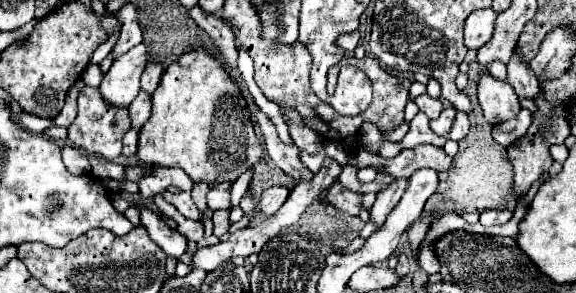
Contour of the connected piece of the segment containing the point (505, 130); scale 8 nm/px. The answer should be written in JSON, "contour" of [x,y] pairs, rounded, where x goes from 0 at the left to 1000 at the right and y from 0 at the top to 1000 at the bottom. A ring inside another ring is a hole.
{"contour":[[[906,369],[906,375],[896,389],[896,403],[858,423],[858,430],[854,430],[854,464],[858,464],[858,478],[868,485],[872,498],[885,498],[889,485],[896,485],[899,471],[906,471],[906,464],[913,457],[913,444],[920,437],[920,410],[924,410],[924,382]]]}

